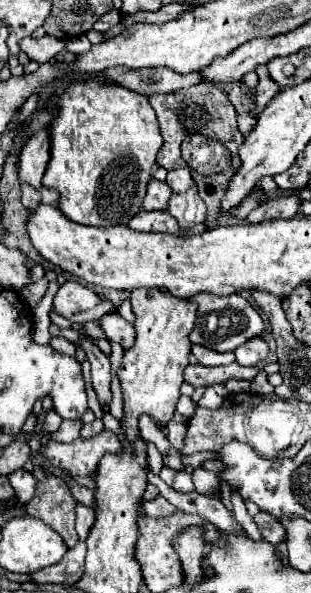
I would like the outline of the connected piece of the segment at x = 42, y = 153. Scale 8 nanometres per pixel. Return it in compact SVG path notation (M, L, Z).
M42 128L28 140L20 152L20 170L18 176L22 182L32 184L34 188L42 186L42 176L50 160L50 130Z

